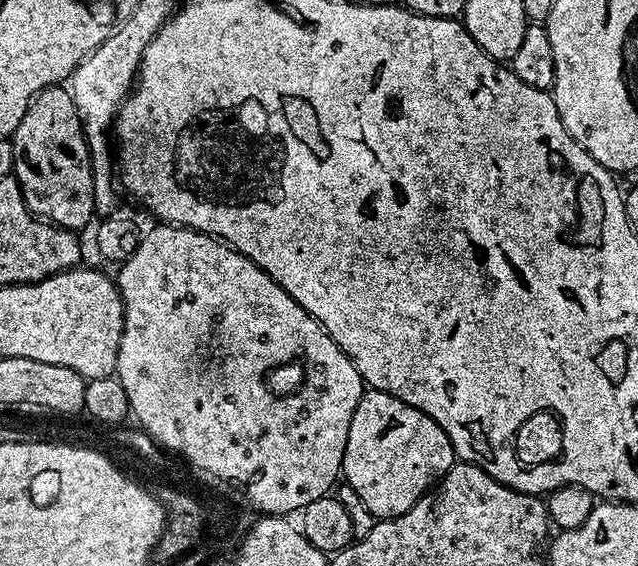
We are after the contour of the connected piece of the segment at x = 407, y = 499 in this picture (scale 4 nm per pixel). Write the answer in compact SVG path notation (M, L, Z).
M367 387L356 406L356 414L352 414L352 426L348 426L348 442L342 459L342 476L344 483L352 486L368 506L370 513L378 520L391 520L394 516L404 514L416 506L416 502L437 485L438 481L454 467L456 457L454 447L440 430L440 426L428 414L416 410L416 406L408 406L408 402L400 402L387 392Z

